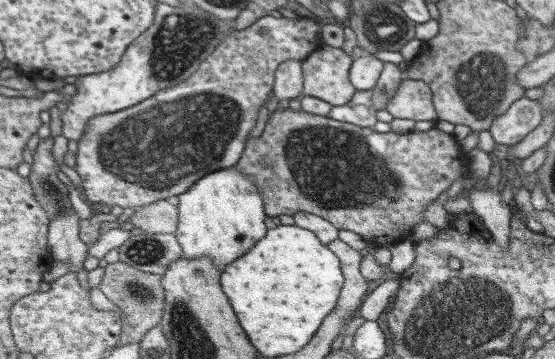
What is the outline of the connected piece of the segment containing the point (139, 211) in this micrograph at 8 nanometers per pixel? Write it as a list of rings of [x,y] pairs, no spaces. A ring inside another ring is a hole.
[[[163,199],[149,206],[141,206],[135,209],[130,222],[144,232],[175,234],[180,224],[178,202],[174,199]]]

